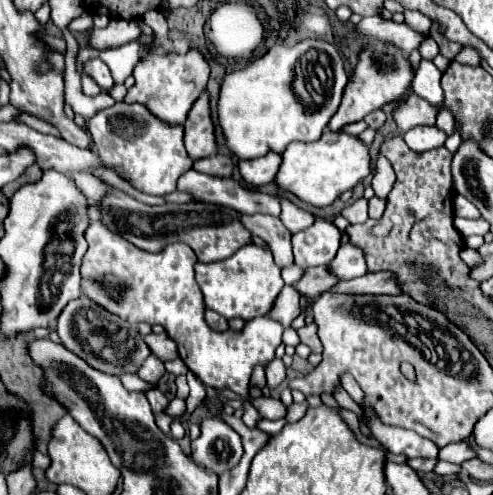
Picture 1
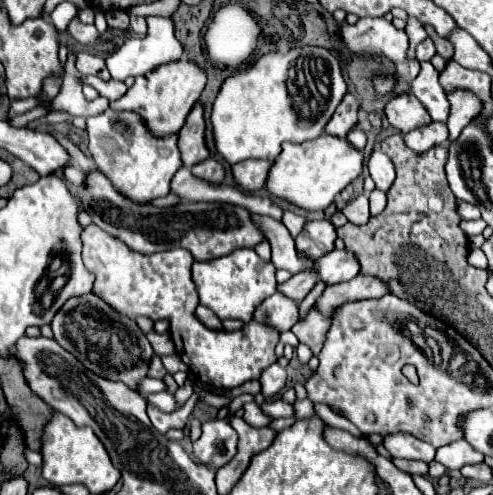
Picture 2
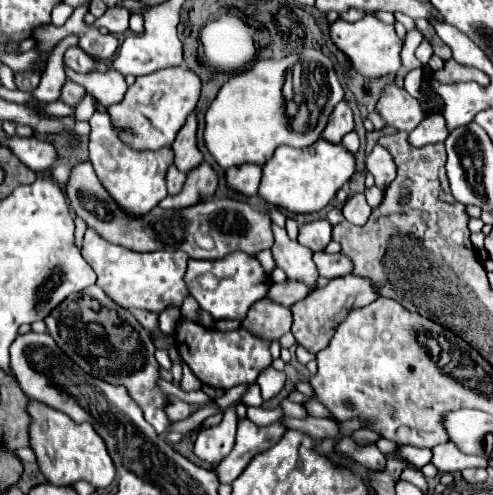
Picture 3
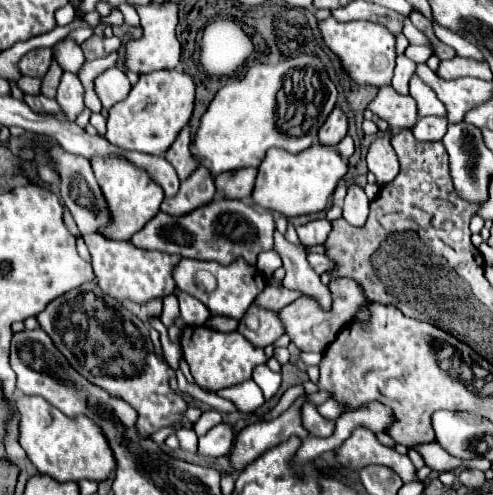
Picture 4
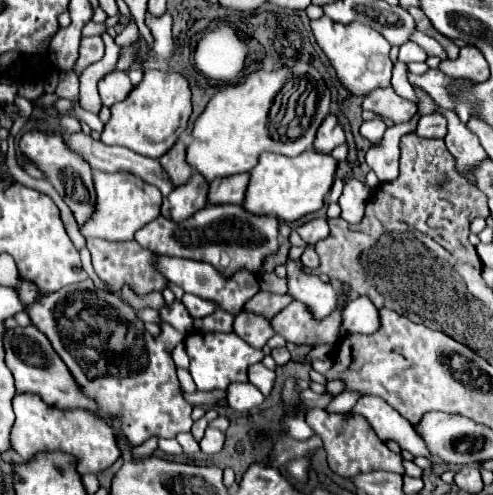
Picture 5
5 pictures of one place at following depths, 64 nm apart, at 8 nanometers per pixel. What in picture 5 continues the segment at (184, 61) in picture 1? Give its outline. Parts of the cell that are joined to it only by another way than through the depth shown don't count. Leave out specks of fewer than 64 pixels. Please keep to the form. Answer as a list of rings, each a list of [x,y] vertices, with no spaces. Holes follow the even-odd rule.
[[[148,70],[144,74],[144,80],[128,94],[128,98],[116,102],[110,110],[112,118],[104,126],[104,132],[100,136],[104,144],[122,144],[136,154],[160,158],[176,144],[176,140],[188,126],[188,118],[192,112],[190,88],[182,74]]]

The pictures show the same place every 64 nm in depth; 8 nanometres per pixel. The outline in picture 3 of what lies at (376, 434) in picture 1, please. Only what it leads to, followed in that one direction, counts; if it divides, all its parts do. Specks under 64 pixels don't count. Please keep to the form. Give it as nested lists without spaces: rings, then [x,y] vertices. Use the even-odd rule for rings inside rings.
[[[404,445],[398,446],[396,454],[410,461],[418,468],[428,464],[432,457],[432,452],[429,448],[416,448],[414,446]]]

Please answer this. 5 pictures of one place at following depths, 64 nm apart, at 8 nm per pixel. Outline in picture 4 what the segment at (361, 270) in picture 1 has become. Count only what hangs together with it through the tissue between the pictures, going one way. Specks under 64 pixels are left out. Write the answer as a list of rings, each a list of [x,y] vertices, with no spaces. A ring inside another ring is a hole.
[[[308,254],[308,262],[312,264],[312,268],[318,272],[318,274],[324,274],[332,264],[330,260],[324,256],[324,254]]]

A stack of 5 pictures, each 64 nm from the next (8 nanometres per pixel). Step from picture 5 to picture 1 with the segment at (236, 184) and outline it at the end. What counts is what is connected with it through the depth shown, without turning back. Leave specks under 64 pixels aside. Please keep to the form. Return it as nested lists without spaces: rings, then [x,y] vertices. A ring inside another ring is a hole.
[[[266,154],[262,158],[254,158],[254,160],[242,160],[238,162],[238,170],[242,180],[252,186],[252,188],[260,188],[264,184],[270,184],[274,180],[274,174],[280,166],[280,154]]]

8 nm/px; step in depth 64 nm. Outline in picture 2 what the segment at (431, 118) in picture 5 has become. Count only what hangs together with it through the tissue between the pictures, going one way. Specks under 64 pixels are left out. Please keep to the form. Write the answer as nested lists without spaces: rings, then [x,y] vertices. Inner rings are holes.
[[[430,122],[426,126],[420,126],[420,128],[404,134],[406,146],[412,150],[418,150],[418,152],[444,144],[446,140],[448,140],[448,128],[446,128],[446,124],[438,124],[438,122]]]

